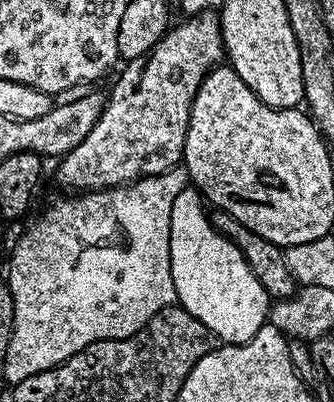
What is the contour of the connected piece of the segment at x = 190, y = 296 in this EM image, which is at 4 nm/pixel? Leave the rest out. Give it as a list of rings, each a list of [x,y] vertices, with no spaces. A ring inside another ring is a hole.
[[[187,186],[172,203],[170,212],[170,268],[174,282],[177,303],[194,318],[198,318],[215,339],[227,344],[245,344],[252,341],[254,334],[267,323],[268,311],[272,298],[268,291],[258,282],[249,264],[242,257],[233,241],[212,225],[211,217],[205,214],[203,197],[194,186]]]

